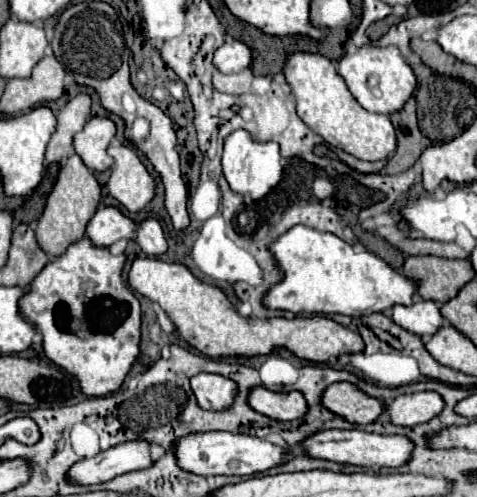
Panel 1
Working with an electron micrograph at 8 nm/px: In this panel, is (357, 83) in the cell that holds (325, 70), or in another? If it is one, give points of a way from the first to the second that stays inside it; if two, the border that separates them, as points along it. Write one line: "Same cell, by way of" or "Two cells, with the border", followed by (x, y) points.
Two cells, with the border (335, 62), (338, 75), (345, 81), (349, 92), (353, 94), (353, 98), (365, 110), (390, 115)

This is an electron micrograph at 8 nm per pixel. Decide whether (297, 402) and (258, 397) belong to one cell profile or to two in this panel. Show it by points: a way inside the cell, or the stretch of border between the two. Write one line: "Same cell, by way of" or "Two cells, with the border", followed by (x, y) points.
Same cell, by way of (278, 402)

